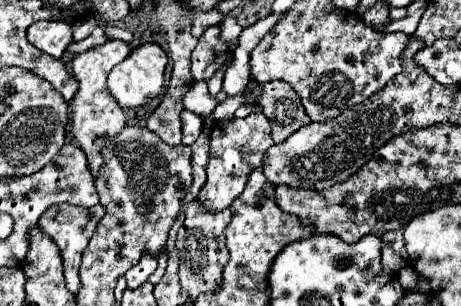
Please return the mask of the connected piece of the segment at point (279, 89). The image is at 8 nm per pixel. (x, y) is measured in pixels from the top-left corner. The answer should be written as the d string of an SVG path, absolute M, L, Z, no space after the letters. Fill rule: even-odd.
M284 81L264 83L260 103L264 107L264 115L272 123L274 143L282 143L294 131L310 123L310 117L306 115L298 93L292 91Z

